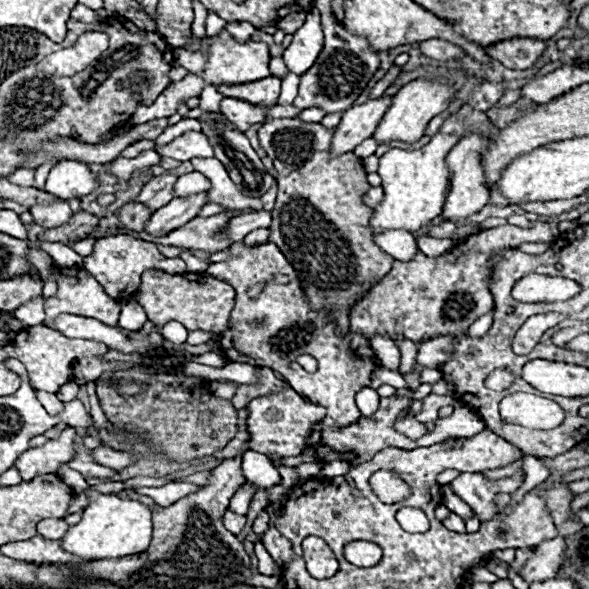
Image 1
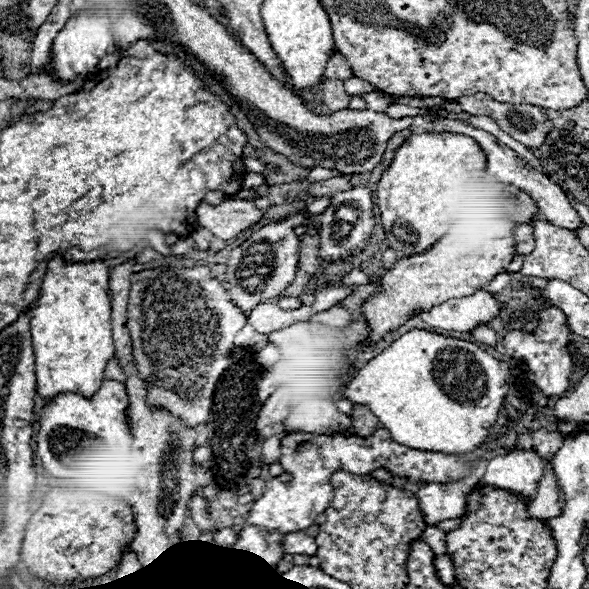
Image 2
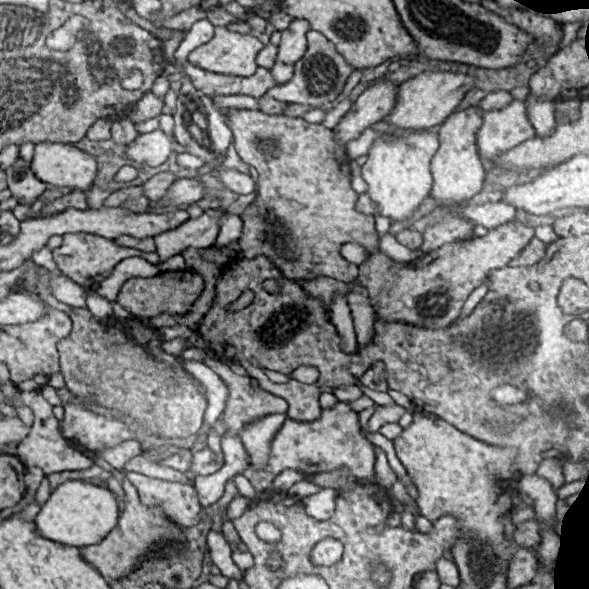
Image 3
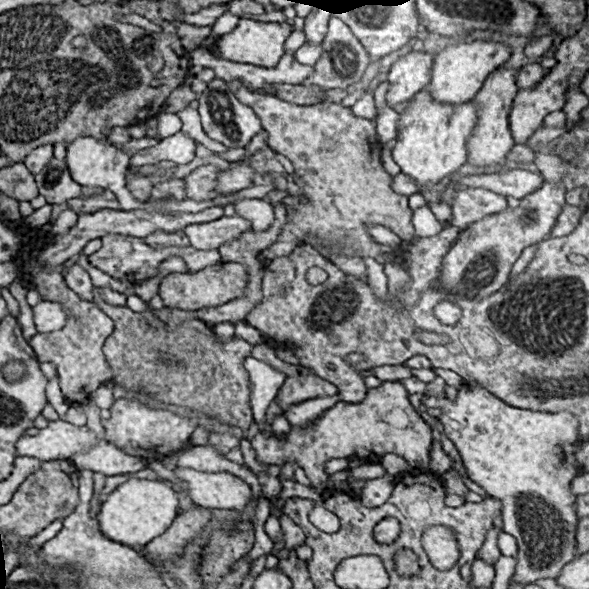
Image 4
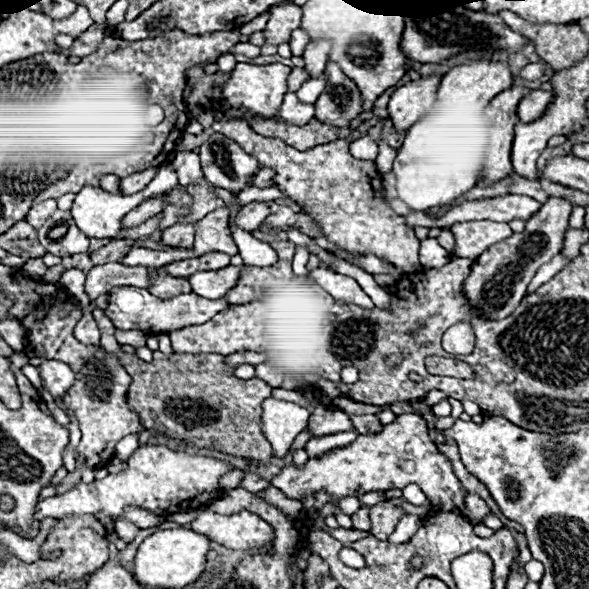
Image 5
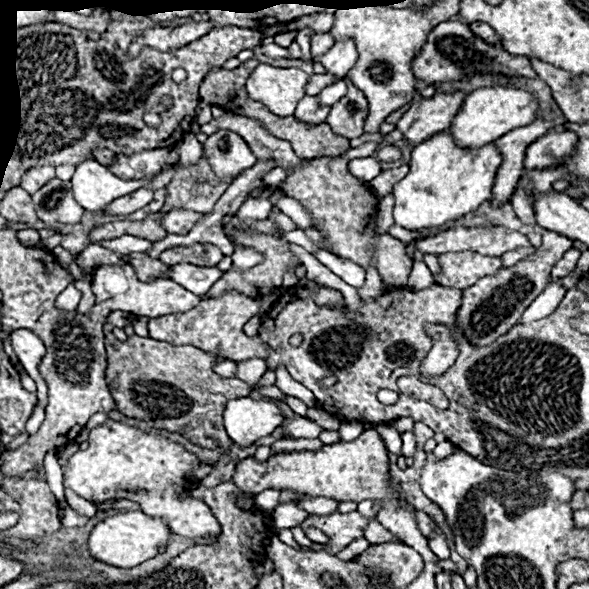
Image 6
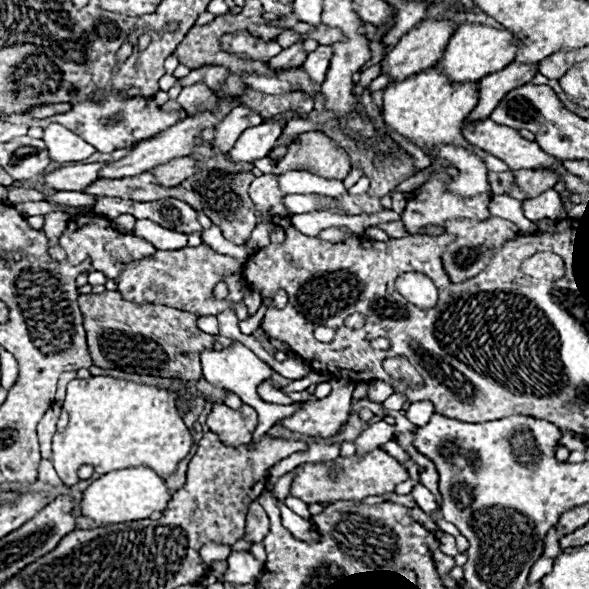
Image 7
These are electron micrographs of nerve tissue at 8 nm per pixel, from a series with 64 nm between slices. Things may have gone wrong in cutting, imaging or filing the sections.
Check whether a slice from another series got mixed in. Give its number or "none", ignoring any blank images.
2

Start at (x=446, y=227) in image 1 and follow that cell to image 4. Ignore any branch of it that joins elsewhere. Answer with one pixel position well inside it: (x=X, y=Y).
(x=443, y=213)

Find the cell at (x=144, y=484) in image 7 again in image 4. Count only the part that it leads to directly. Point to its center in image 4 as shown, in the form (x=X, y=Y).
(x=139, y=511)

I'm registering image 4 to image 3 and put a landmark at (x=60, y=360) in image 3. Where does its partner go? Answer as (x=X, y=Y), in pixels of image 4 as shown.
(x=106, y=362)

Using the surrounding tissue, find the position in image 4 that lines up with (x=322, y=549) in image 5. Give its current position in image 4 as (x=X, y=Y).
(x=294, y=508)

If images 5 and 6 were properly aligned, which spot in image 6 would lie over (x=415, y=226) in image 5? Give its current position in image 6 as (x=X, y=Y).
(x=408, y=249)

